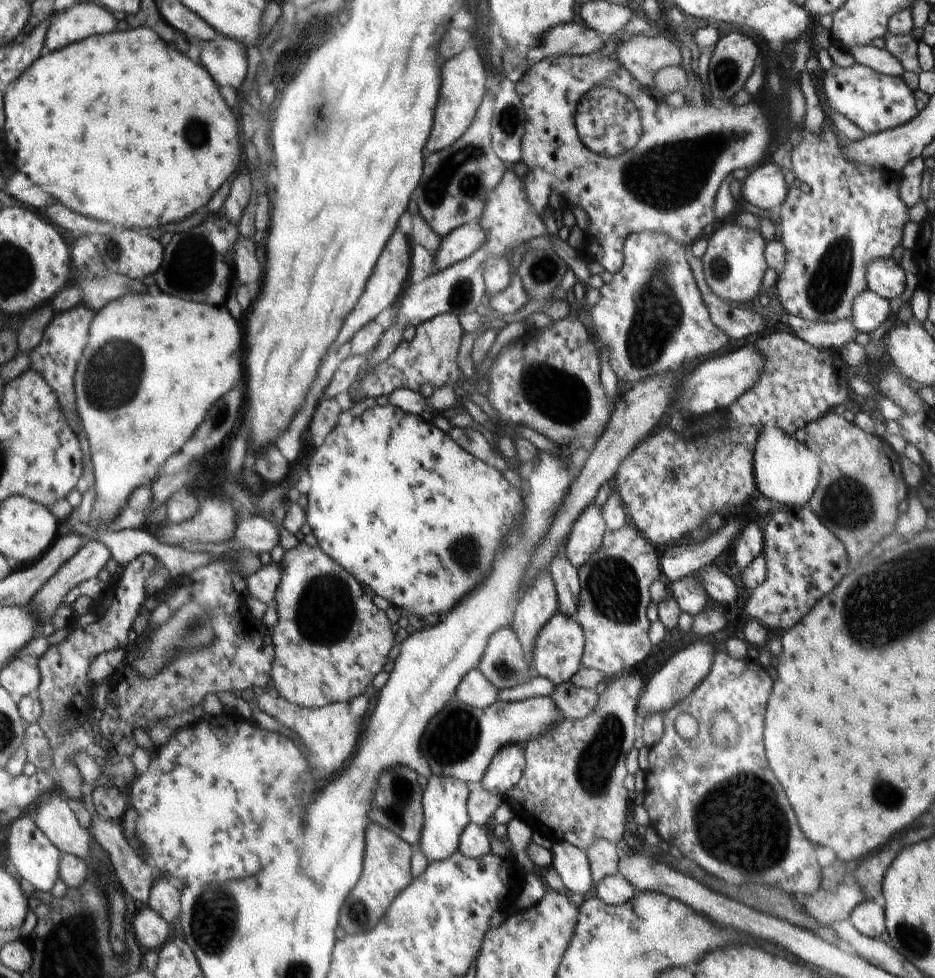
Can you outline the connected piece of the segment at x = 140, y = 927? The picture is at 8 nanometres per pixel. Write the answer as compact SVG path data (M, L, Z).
M148 906L139 907L140 914L136 918L136 928L134 928L134 938L136 943L142 944L148 950L158 952L159 948L166 944L170 936L170 928L162 915L154 912Z

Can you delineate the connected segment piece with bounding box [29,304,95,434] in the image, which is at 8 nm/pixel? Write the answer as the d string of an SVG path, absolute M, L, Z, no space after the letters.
M84 304L56 314L45 327L40 344L34 347L29 354L31 368L38 374L42 374L44 382L48 384L48 390L44 390L44 396L56 396L56 400L59 400L67 416L67 421L73 426L76 434L80 430L80 418L75 410L73 378L82 349L86 346L90 323L94 315L95 312Z

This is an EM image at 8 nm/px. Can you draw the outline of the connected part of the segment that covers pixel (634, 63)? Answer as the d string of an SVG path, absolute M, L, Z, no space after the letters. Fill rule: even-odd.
M655 33L654 35L630 35L626 40L621 40L616 48L617 60L627 71L643 86L649 86L649 79L661 68L680 65L682 54L678 43L668 37L668 34Z

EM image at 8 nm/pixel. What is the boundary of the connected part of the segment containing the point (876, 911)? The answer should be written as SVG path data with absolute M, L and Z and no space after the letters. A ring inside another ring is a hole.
M870 899L860 901L852 910L849 921L862 934L881 939L885 930L885 908Z

